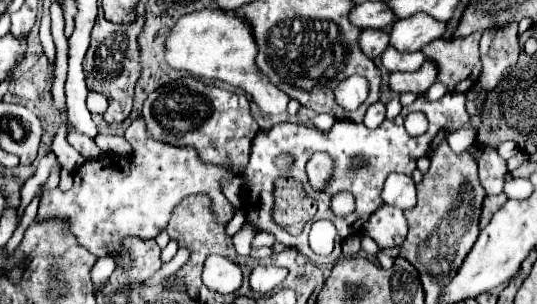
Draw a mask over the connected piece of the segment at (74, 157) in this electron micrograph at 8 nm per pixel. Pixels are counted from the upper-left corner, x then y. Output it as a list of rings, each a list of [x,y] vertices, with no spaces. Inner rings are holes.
[[[64,113],[62,115],[62,123],[58,125],[56,135],[54,135],[54,141],[52,141],[52,151],[56,153],[58,163],[62,165],[62,169],[74,173],[86,159],[84,159],[84,155],[76,153],[76,149],[72,149],[72,145],[66,143],[66,123],[68,123],[68,117]]]

